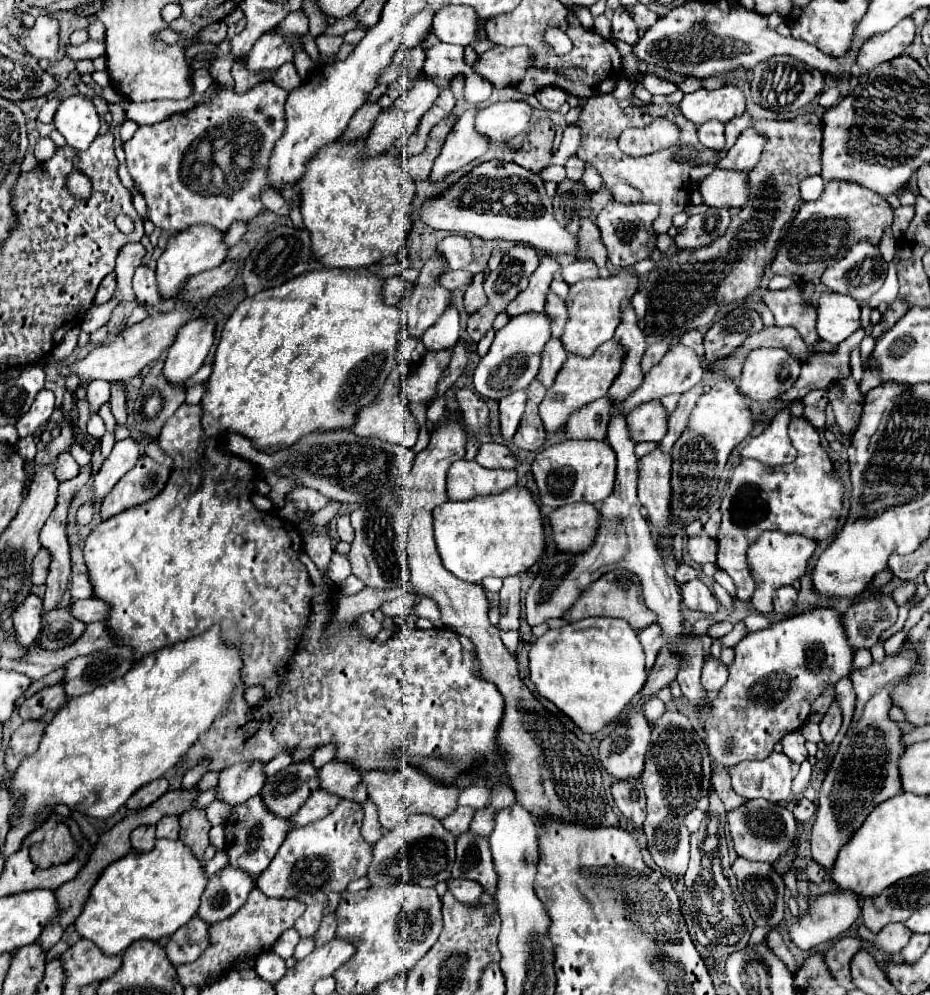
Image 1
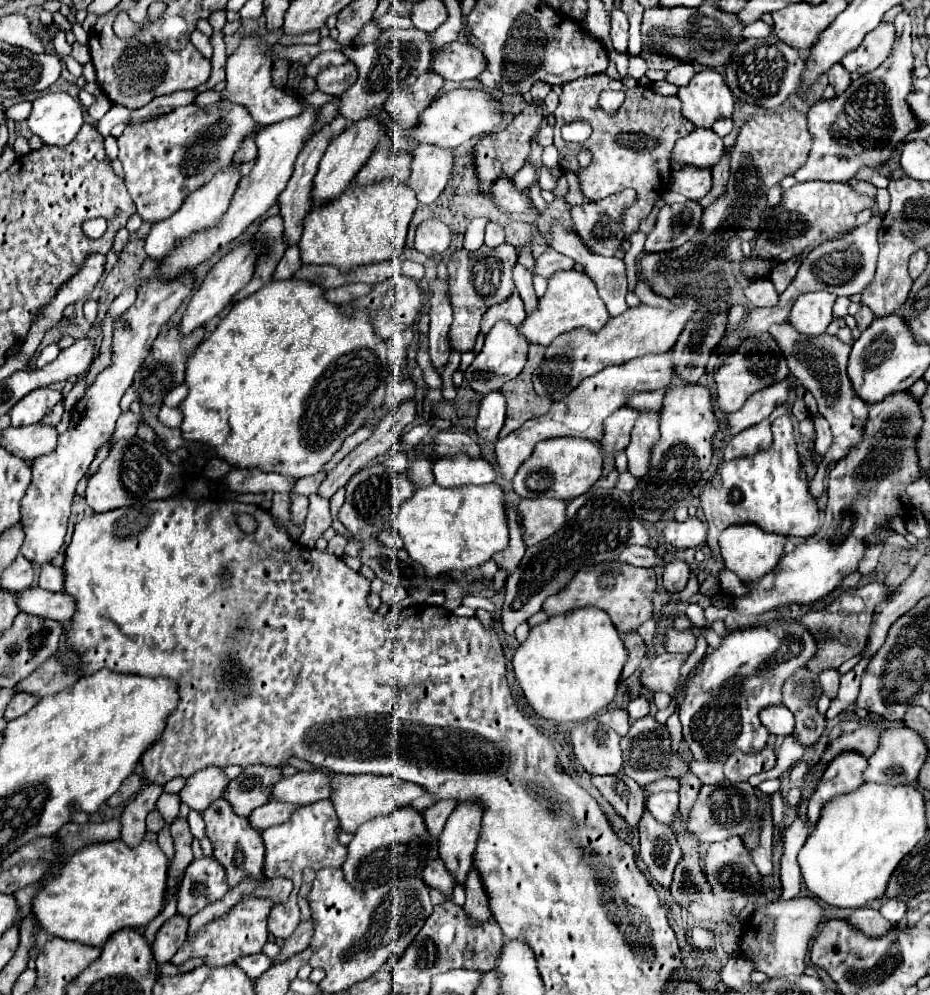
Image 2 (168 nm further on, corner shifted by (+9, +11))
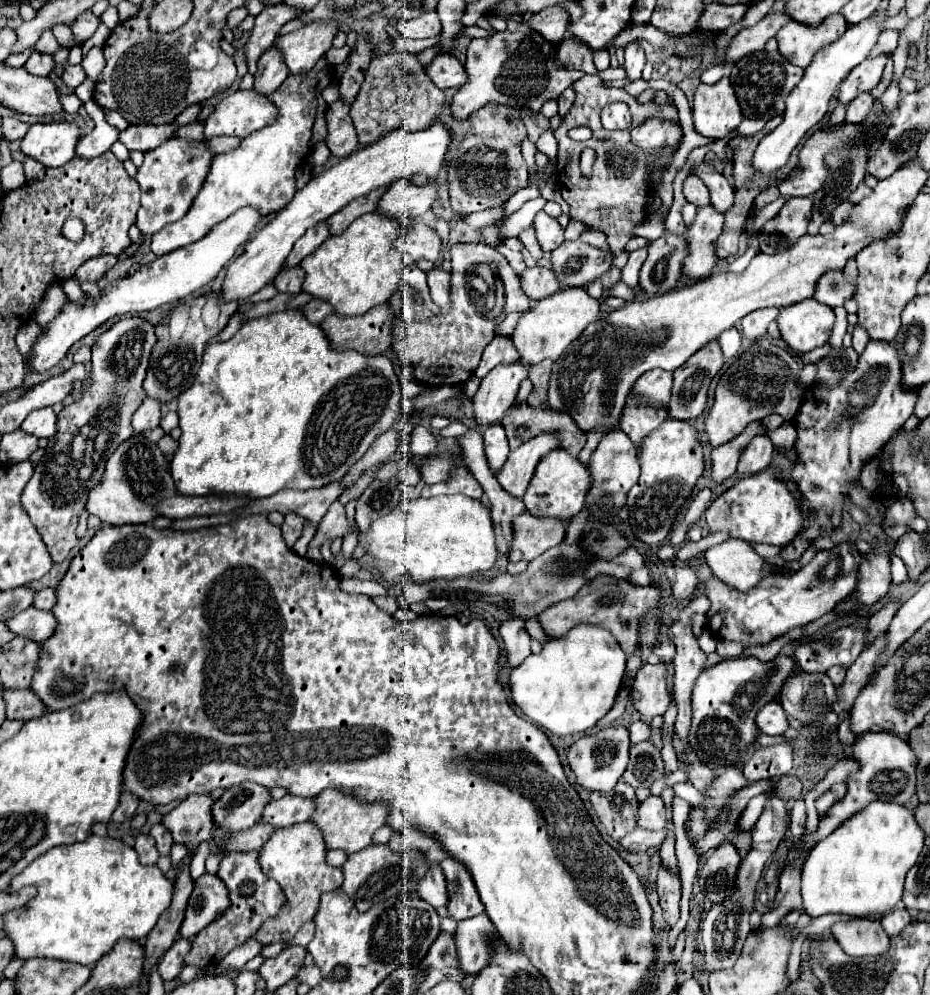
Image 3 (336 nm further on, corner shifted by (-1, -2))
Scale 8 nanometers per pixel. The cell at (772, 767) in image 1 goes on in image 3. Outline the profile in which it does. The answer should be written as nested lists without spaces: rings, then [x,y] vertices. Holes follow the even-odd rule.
[[[789,743],[755,749],[753,755],[749,755],[745,763],[745,779],[749,783],[761,781],[761,779],[777,779],[781,775],[787,775],[793,767],[793,751]]]

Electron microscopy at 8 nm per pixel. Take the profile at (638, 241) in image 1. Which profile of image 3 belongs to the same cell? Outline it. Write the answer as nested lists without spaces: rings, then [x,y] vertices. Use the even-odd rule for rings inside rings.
[[[585,229],[579,239],[559,245],[551,255],[551,263],[557,277],[561,277],[561,285],[585,287],[611,269],[613,253],[603,231]]]

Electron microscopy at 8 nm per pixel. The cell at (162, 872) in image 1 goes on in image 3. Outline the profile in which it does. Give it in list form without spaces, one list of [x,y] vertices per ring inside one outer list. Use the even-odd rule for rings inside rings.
[[[89,835],[81,843],[57,845],[43,857],[37,857],[33,865],[25,867],[23,873],[13,877],[9,891],[17,891],[25,885],[37,887],[37,897],[31,899],[23,909],[5,913],[5,931],[15,943],[15,955],[21,959],[49,957],[61,961],[73,961],[81,965],[95,965],[107,955],[119,939],[141,939],[155,927],[159,917],[169,909],[173,883],[157,865],[141,865],[133,847],[105,835]]]

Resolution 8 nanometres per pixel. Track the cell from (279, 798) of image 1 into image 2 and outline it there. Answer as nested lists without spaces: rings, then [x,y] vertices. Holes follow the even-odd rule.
[[[247,766],[225,788],[225,798],[237,816],[249,816],[255,808],[269,802],[271,786],[281,780],[281,768]]]

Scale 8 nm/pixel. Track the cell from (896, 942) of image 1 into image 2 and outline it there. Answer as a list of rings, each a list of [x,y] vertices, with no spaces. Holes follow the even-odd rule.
[[[859,908],[859,910],[853,910],[845,920],[855,930],[859,930],[865,936],[871,936],[871,938],[885,936],[891,930],[891,922],[885,920],[879,914],[879,910],[875,910],[875,908]]]

